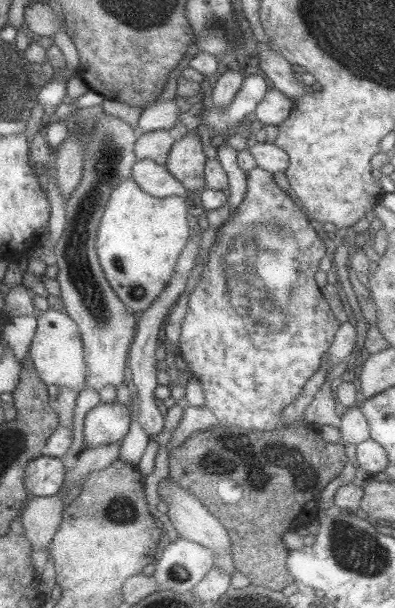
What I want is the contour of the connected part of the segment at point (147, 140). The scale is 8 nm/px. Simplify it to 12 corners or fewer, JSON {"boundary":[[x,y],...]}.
{"boundary":[[167,130],[140,133],[137,161],[166,165],[178,136]]}

